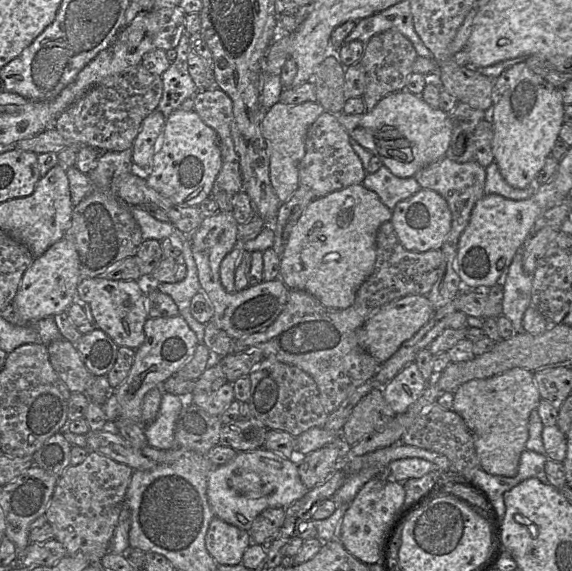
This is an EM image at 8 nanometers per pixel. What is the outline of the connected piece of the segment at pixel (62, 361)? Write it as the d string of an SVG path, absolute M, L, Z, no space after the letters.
M66 339L52 341L48 346L50 363L71 393L85 393L93 376L86 368L74 344Z

